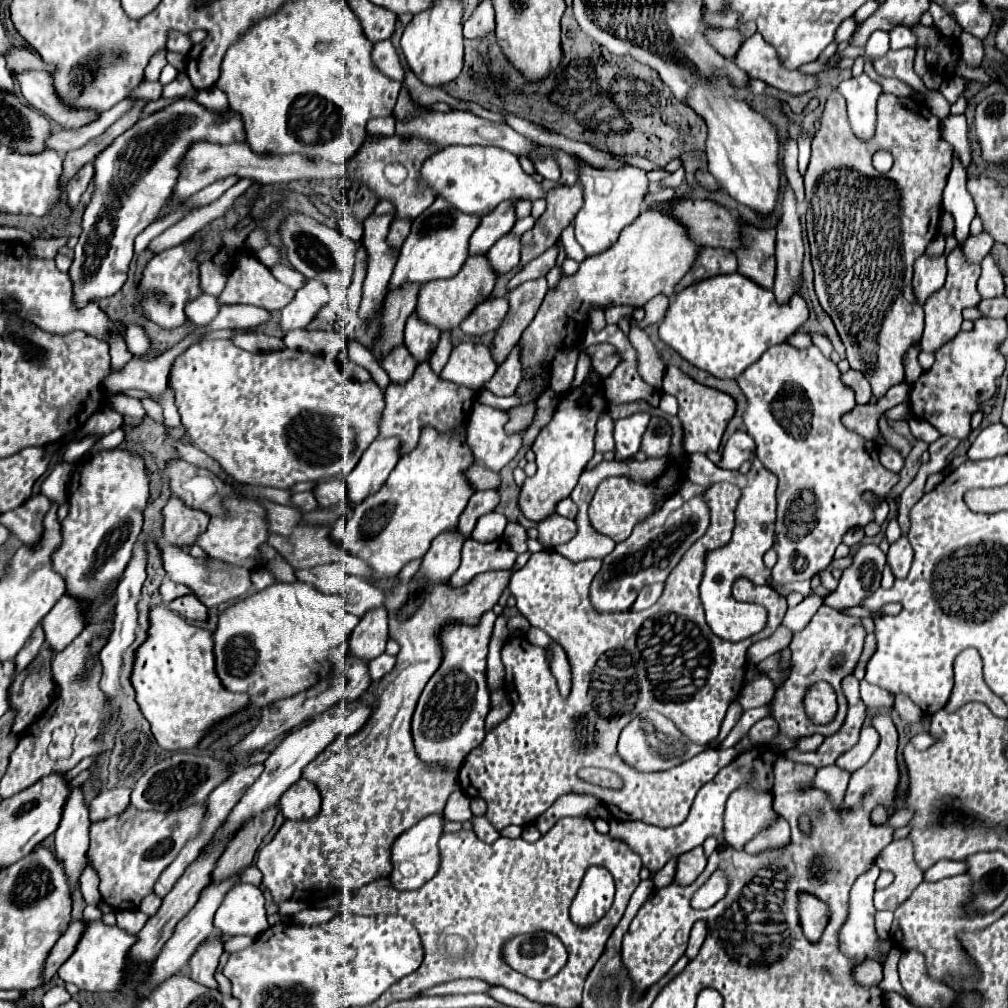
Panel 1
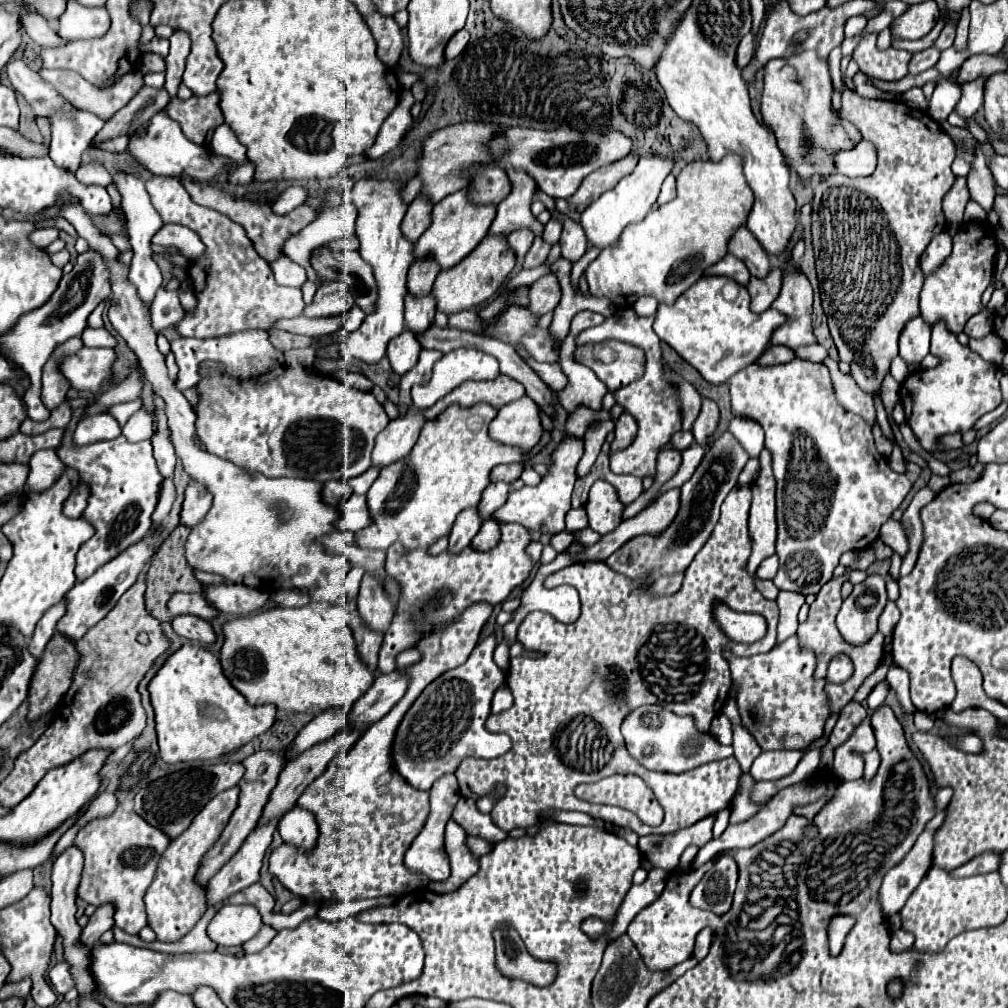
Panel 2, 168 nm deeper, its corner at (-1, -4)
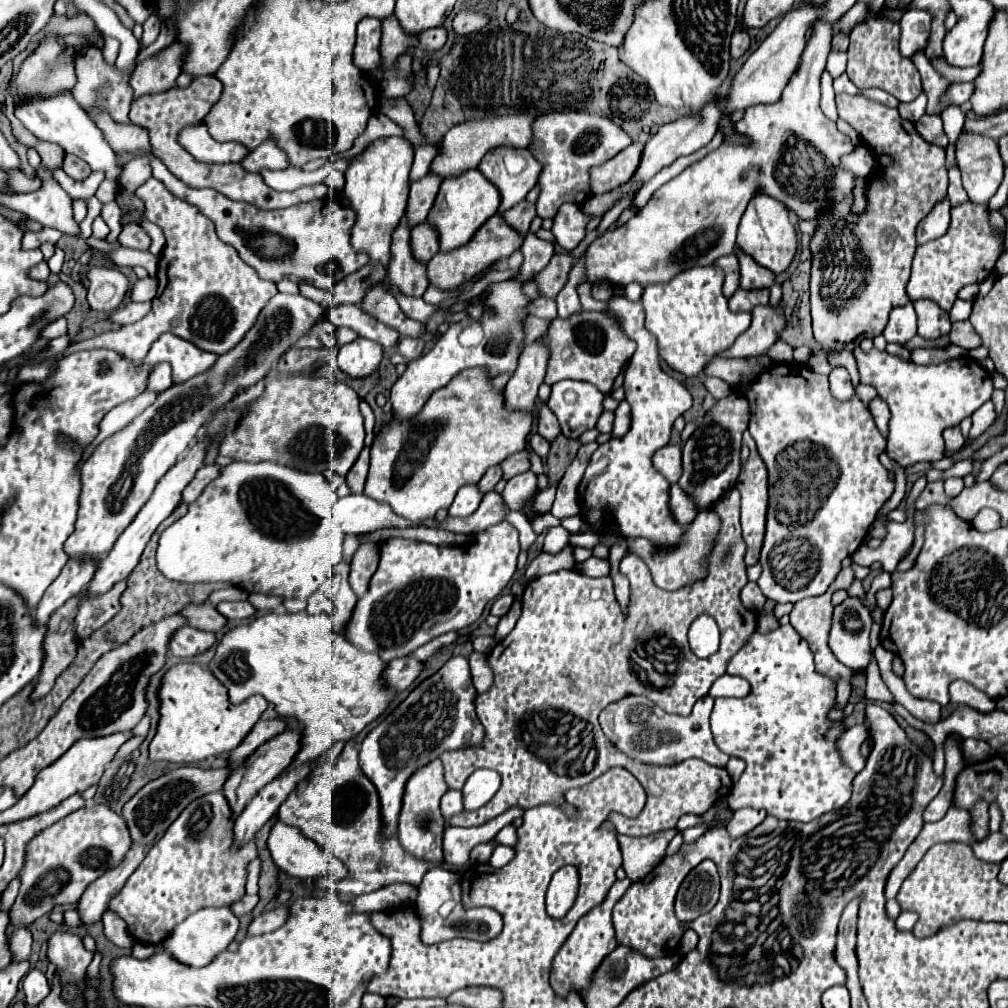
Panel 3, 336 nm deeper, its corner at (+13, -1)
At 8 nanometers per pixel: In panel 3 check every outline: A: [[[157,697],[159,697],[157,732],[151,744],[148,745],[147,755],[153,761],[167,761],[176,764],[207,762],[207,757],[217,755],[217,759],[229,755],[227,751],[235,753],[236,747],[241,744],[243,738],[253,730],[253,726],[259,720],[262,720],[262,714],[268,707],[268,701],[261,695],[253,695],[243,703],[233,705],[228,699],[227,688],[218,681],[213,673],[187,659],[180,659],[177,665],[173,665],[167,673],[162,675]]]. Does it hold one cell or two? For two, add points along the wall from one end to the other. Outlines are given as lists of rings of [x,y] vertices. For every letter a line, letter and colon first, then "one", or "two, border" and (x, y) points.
A: one

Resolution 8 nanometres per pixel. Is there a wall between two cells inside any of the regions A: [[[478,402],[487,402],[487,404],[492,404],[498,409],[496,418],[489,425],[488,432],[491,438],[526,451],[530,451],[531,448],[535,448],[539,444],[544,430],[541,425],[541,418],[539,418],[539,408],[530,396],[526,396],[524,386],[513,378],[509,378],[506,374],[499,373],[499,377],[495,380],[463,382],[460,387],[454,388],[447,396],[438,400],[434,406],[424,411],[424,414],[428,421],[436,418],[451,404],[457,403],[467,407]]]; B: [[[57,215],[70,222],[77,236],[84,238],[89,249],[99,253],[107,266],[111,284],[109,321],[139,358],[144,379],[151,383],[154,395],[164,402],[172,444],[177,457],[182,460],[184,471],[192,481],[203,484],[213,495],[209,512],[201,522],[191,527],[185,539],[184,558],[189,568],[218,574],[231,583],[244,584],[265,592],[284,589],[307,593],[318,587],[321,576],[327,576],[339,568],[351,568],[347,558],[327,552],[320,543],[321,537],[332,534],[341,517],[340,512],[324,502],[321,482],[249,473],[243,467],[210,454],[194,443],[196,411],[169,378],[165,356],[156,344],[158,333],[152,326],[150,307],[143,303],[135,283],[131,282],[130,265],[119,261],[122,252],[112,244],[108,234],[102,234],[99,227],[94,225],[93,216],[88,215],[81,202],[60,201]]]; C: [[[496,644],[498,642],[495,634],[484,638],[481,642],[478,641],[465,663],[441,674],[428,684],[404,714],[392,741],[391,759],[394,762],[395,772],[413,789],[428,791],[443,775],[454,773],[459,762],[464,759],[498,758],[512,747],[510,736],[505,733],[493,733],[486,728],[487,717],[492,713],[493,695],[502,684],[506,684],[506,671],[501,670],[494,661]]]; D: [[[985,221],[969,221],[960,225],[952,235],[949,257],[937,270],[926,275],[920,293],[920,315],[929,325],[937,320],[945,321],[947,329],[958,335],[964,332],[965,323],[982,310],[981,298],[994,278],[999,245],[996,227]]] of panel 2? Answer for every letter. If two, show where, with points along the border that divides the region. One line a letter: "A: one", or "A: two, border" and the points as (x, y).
A: two, border (525, 395), (508, 401), (498, 409)
B: one
C: one
D: one

